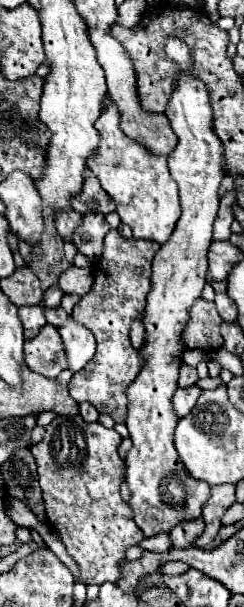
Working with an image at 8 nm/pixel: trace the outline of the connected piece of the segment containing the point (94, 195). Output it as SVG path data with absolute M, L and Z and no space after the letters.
M86 171L84 175L84 185L80 189L80 193L72 199L72 209L78 213L102 213L108 215L116 209L114 201L110 201L108 193L100 187L98 179Z

